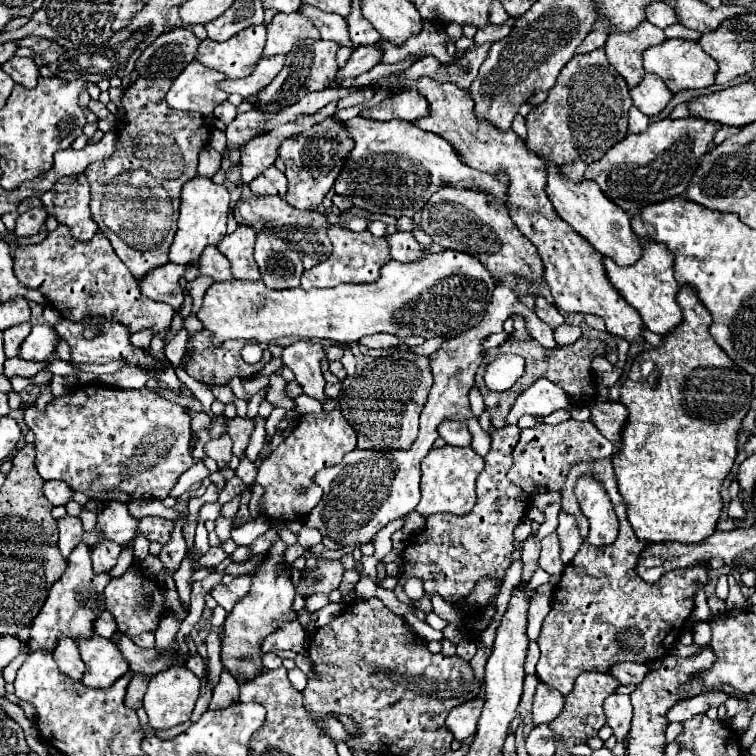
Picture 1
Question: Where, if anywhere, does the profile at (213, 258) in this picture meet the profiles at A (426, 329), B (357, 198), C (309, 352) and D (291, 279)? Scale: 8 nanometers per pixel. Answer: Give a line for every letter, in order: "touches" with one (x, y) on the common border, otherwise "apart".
A: touches (223, 280)
B: apart
C: apart
D: apart

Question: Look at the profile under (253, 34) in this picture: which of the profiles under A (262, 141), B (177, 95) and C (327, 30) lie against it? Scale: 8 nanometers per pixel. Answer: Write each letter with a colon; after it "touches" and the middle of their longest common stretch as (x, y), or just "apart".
A: apart
B: touches (211, 68)
C: apart

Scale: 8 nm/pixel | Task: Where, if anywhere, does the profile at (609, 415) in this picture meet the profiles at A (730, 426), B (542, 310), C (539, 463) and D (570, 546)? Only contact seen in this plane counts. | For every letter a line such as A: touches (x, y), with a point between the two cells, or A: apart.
A: touches (626, 420)
B: apart
C: touches (601, 433)
D: apart

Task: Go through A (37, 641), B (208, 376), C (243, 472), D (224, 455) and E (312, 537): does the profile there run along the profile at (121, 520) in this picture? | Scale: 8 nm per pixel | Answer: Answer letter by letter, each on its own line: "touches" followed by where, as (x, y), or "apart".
A: touches (87, 545)
B: apart
C: apart
D: apart
E: apart

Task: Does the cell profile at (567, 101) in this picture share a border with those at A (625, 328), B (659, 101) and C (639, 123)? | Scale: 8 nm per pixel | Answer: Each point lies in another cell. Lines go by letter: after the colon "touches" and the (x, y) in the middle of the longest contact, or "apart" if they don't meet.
A: touches (533, 152)
B: touches (630, 97)
C: touches (628, 119)

